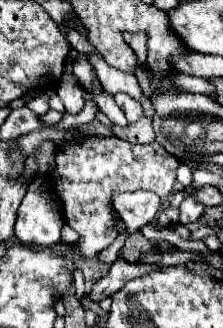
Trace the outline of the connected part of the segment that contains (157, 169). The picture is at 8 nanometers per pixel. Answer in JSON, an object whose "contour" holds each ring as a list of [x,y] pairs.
{"contour":[[[85,135],[79,143],[63,145],[61,149],[63,153],[57,153],[55,167],[49,173],[49,181],[57,199],[61,201],[65,221],[79,233],[79,261],[74,267],[73,285],[77,289],[77,299],[83,301],[87,295],[87,283],[83,275],[85,263],[119,237],[119,229],[113,217],[111,195],[115,191],[123,193],[145,187],[165,199],[173,191],[179,161],[171,153],[167,153],[157,141],[141,145],[117,137],[99,135]]]}

